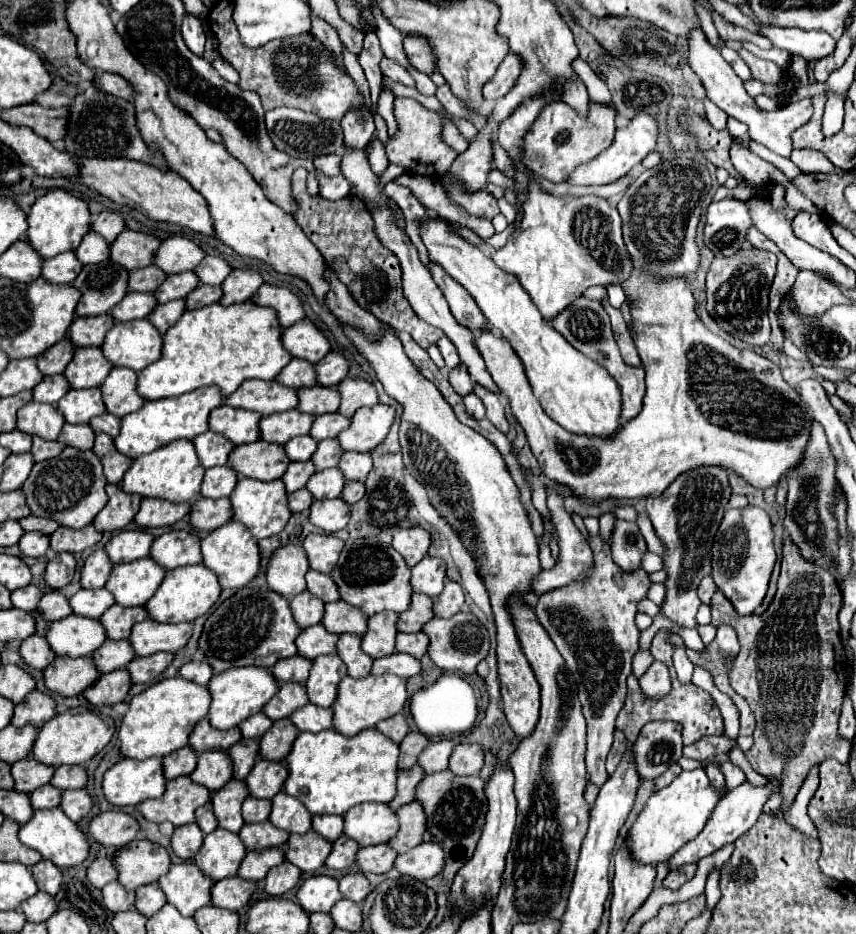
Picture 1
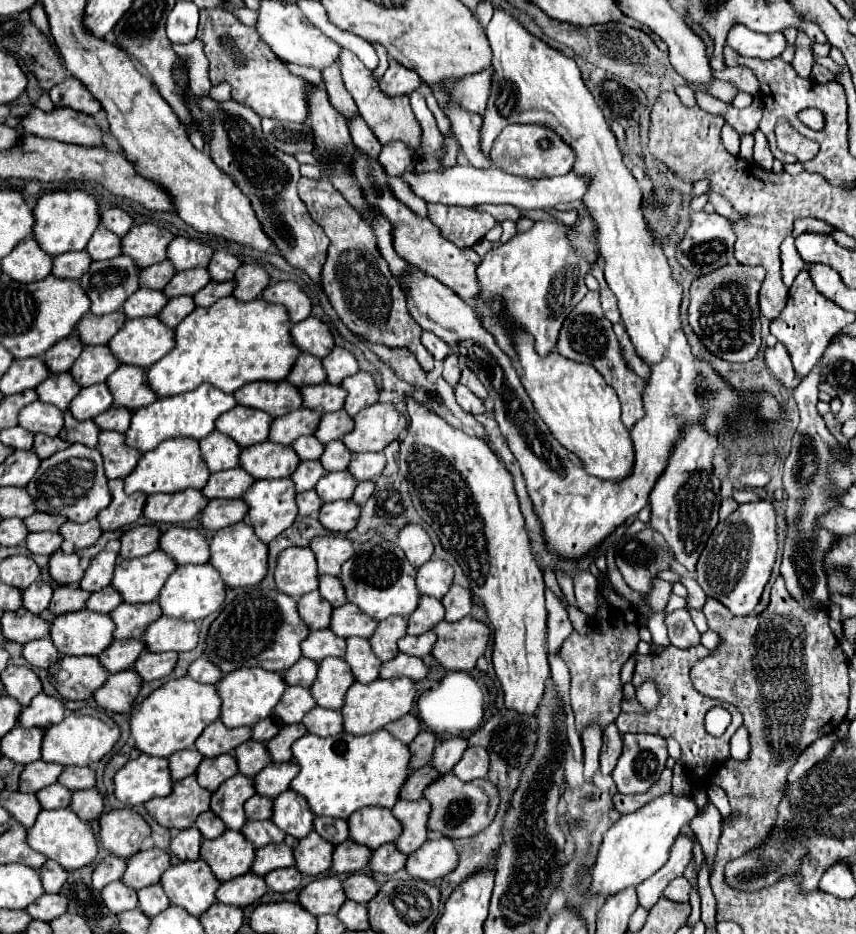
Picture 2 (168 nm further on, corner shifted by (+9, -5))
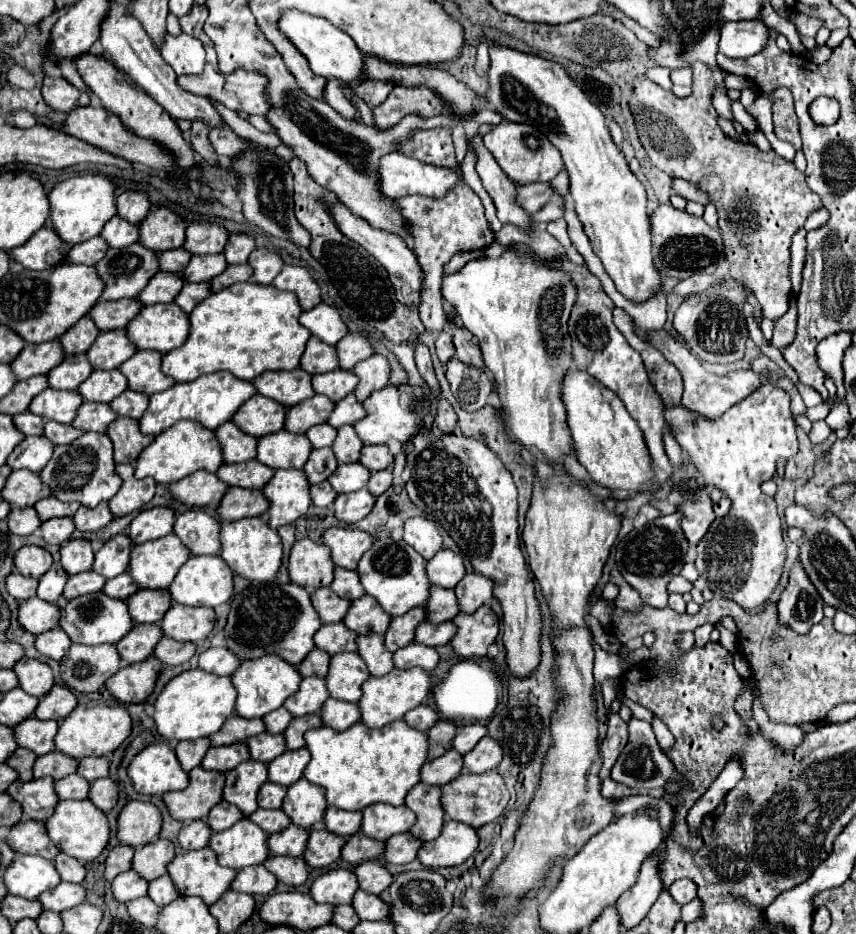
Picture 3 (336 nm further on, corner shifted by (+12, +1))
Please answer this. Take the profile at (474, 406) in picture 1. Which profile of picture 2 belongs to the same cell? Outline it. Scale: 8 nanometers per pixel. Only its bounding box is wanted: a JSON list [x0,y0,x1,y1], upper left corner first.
[455,384,485,416]

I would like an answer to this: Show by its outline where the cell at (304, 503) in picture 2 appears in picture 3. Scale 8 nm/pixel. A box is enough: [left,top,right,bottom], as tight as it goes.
[310,482,336,506]

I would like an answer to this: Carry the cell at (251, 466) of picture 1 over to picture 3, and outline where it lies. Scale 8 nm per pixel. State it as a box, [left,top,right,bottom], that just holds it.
[256,430,312,468]

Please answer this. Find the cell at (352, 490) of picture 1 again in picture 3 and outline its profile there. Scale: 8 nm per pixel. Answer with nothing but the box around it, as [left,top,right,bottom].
[366,468,392,496]

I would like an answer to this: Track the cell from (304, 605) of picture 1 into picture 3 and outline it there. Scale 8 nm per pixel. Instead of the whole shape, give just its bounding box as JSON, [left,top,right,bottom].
[310,588,350,624]

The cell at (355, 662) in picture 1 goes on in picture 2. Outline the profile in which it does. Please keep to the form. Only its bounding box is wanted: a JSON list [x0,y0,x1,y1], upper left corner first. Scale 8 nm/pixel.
[345,638,381,684]

